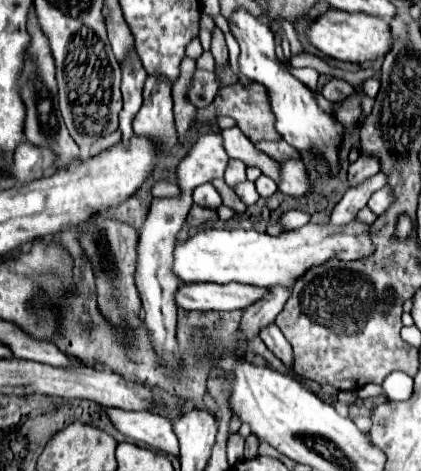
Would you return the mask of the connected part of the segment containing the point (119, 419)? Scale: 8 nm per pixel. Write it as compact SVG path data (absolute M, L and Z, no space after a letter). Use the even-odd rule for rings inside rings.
M100 407L112 425L134 441L142 441L158 451L178 455L178 439L174 435L172 421L162 415L146 411L124 411L118 407Z

